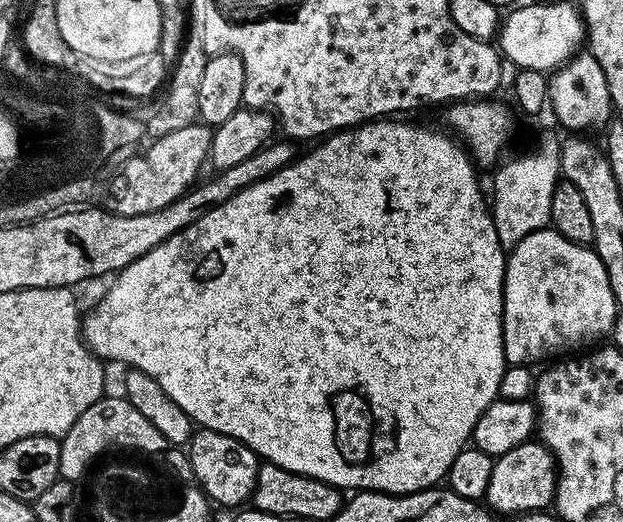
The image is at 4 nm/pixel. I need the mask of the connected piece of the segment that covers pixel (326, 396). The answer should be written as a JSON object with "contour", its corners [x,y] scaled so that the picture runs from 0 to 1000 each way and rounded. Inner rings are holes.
{"contour":[[[605,226],[596,234],[586,234],[568,245],[551,247],[525,264],[515,266],[506,278],[502,291],[490,299],[477,297],[469,312],[461,314],[453,326],[395,356],[376,379],[364,383],[361,391],[352,391],[347,398],[335,398],[318,425],[311,425],[297,444],[279,448],[266,456],[247,479],[228,487],[209,510],[202,510],[194,521],[185,523],[180,546],[173,561],[148,590],[148,600],[136,603],[132,613],[132,642],[136,659],[162,692],[188,690],[205,705],[228,709],[228,716],[241,716],[266,755],[321,820],[350,824],[369,839],[382,839],[401,862],[408,862],[419,883],[453,893],[453,900],[477,904],[498,916],[510,916],[525,927],[535,927],[543,937],[589,939],[592,943],[621,943],[624,946],[653,946],[674,943],[681,935],[705,929],[717,914],[722,900],[722,885],[729,885],[732,872],[756,845],[758,828],[764,822],[764,810],[790,768],[803,755],[806,716],[812,703],[809,686],[809,517],[812,511],[812,479],[799,464],[799,441],[790,423],[790,400],[780,381],[780,368],[770,362],[770,345],[764,339],[767,328],[756,297],[748,289],[746,278],[737,266],[727,264],[717,251],[705,253],[700,245],[679,245],[674,238],[647,238],[642,226]]]}

